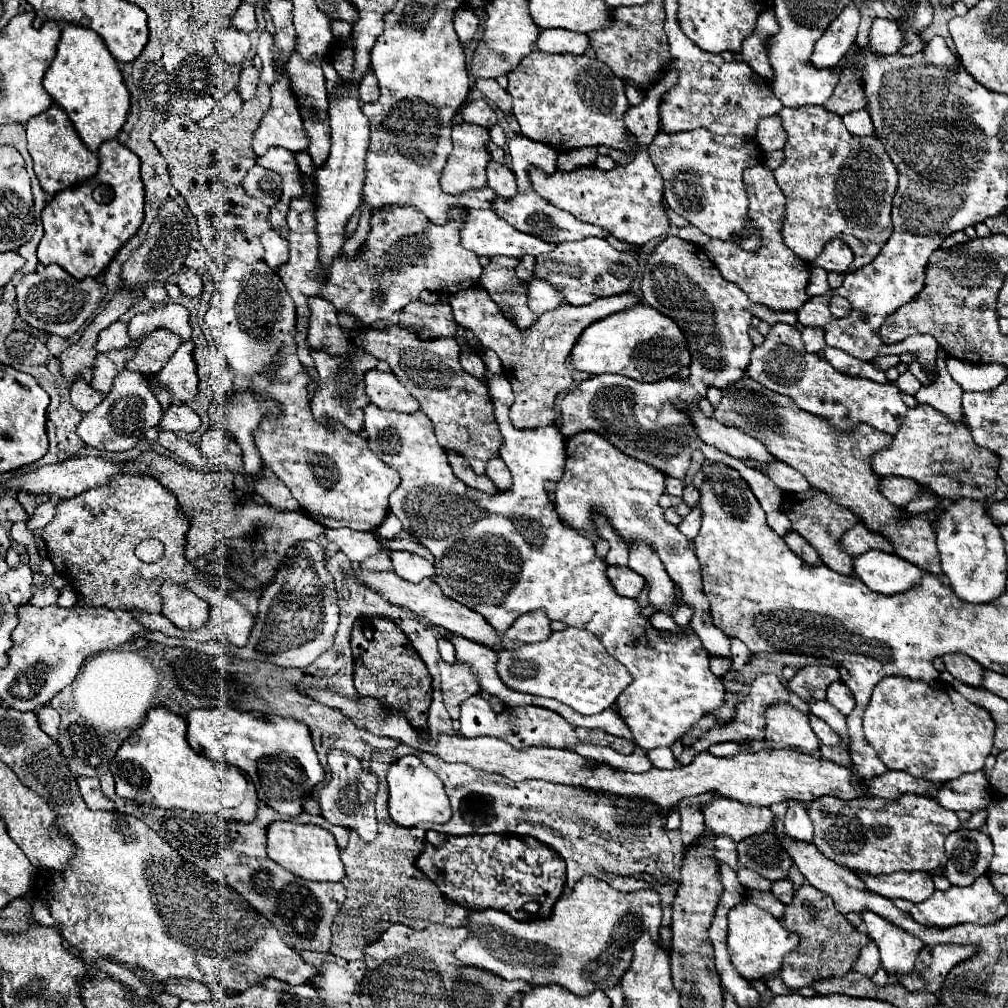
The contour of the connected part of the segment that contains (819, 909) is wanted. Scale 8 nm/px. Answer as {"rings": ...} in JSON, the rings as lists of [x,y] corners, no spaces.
{"rings":[[[803,885],[793,901],[785,905],[785,915],[783,915],[783,925],[789,931],[797,931],[801,941],[799,947],[785,955],[783,967],[781,967],[781,979],[785,985],[791,989],[799,987],[811,987],[815,981],[829,979],[829,977],[841,977],[851,971],[853,961],[857,959],[861,947],[867,945],[869,937],[865,933],[859,933],[843,913],[839,913],[833,905],[833,899],[821,891],[817,891],[811,885]]]}

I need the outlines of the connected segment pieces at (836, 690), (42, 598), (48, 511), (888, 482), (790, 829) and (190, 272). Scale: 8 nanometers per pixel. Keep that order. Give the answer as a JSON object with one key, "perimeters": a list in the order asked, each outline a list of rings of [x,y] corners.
{"perimeters":[[[[843,681],[829,685],[827,701],[833,707],[837,707],[837,711],[843,713],[843,715],[849,715],[853,711],[853,705],[855,705],[855,697],[853,697],[853,693],[849,693],[849,687]]],[[[33,583],[33,597],[29,603],[37,605],[37,607],[47,607],[47,605],[53,605],[57,603],[57,597],[59,597],[59,591],[51,585],[51,583]]],[[[51,499],[51,501],[39,505],[37,511],[35,511],[35,515],[27,521],[27,527],[29,527],[31,531],[37,531],[37,529],[45,527],[45,525],[55,517],[55,507],[57,507],[57,503],[59,503],[59,501],[53,501],[53,499]]],[[[885,477],[879,485],[879,491],[883,493],[885,499],[889,499],[889,503],[905,507],[905,503],[917,495],[919,483],[907,477]]],[[[785,799],[787,813],[785,813],[785,833],[799,841],[813,841],[813,825],[809,819],[809,813],[801,801]]],[[[183,267],[177,273],[177,285],[189,297],[199,297],[201,295],[201,287],[203,287],[199,273],[195,269],[189,269],[189,267]]]]}

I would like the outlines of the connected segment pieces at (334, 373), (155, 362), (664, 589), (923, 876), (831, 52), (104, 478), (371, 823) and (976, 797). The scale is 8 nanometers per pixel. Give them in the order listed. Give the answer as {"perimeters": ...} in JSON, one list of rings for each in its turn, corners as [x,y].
{"perimeters":[[[[349,343],[349,345],[353,345],[353,353],[357,353],[357,357],[329,357],[329,353],[325,353],[325,351],[321,351],[321,349],[311,349],[311,357],[313,357],[313,361],[315,361],[315,369],[317,369],[317,377],[319,377],[319,381],[317,381],[317,385],[313,385],[313,395],[311,395],[311,409],[313,409],[313,415],[319,419],[319,421],[327,421],[327,417],[331,417],[331,421],[335,423],[341,423],[341,425],[345,425],[349,431],[353,431],[353,433],[359,433],[361,431],[361,427],[363,427],[363,407],[367,407],[369,405],[369,397],[367,397],[367,393],[365,393],[365,373],[369,371],[369,369],[375,369],[377,367],[377,363],[379,363],[379,359],[375,359],[373,355],[369,355],[369,353],[365,353],[361,347],[357,347],[355,343]]],[[[155,329],[153,333],[137,339],[135,357],[127,361],[127,369],[141,373],[143,377],[157,375],[169,357],[181,347],[181,337],[169,329]]],[[[629,543],[629,567],[645,577],[649,585],[649,601],[655,609],[663,613],[671,613],[677,609],[675,605],[675,593],[673,593],[673,581],[665,573],[661,559],[657,557],[655,549],[649,543]]],[[[911,871],[911,873],[891,873],[891,875],[867,875],[857,873],[863,879],[869,891],[879,893],[887,899],[907,899],[913,903],[921,903],[933,895],[933,879],[925,871]]],[[[849,3],[847,9],[829,23],[829,29],[821,35],[813,49],[813,65],[833,67],[837,65],[849,49],[855,45],[855,35],[859,27],[859,9],[855,3]]],[[[73,457],[73,459],[65,459],[61,463],[55,465],[43,465],[37,471],[25,473],[21,477],[15,477],[11,481],[7,481],[7,489],[15,489],[15,491],[29,491],[29,493],[47,493],[55,499],[69,499],[75,497],[91,487],[99,487],[99,485],[109,485],[111,477],[121,475],[121,465],[103,459],[103,457]]],[[[331,749],[327,753],[327,763],[331,767],[331,781],[319,791],[321,815],[345,829],[355,829],[361,839],[373,841],[377,835],[377,819],[375,819],[375,793],[377,793],[377,775],[361,765],[361,761],[349,753],[341,753]]],[[[983,771],[967,773],[965,777],[957,777],[953,781],[947,781],[933,799],[947,811],[977,811],[985,809],[991,803],[989,785],[985,781]]]]}

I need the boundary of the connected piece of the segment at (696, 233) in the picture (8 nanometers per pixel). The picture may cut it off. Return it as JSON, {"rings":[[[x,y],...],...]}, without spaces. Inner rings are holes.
{"rings":[[[687,225],[687,227],[681,227],[679,229],[679,233],[677,233],[677,237],[679,239],[683,239],[683,241],[689,241],[689,243],[693,243],[693,245],[705,245],[711,237],[707,237],[705,233],[701,233],[697,227],[693,227],[693,225]]]}

